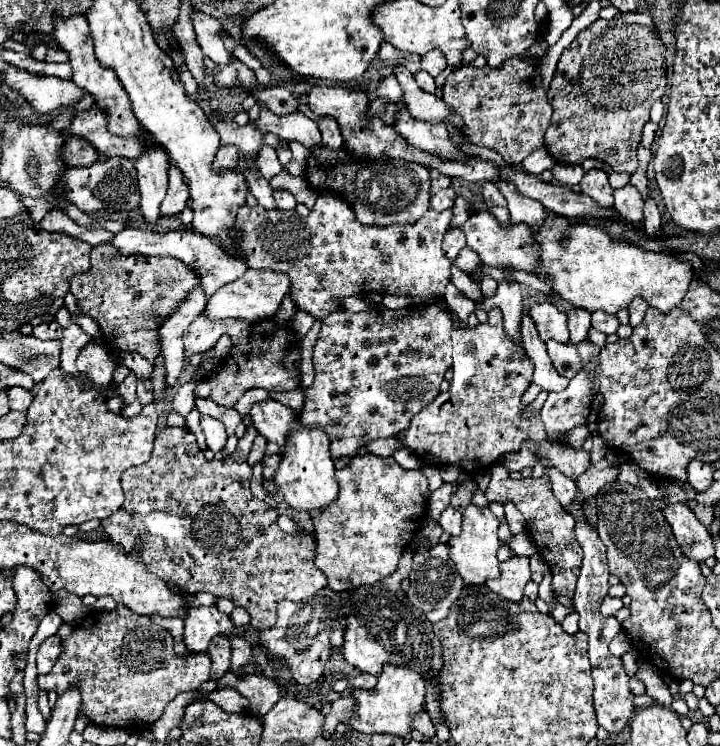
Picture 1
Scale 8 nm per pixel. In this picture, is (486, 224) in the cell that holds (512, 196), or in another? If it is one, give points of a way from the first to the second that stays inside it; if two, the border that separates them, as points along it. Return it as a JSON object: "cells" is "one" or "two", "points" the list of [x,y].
{"cells":"two","points":[[510,223],[525,223],[531,226],[531,228],[533,228],[534,231]]}

